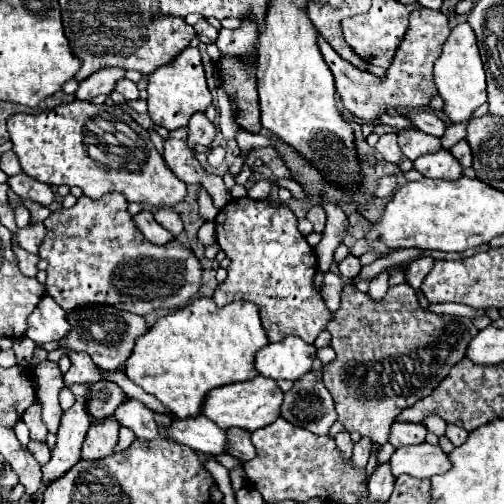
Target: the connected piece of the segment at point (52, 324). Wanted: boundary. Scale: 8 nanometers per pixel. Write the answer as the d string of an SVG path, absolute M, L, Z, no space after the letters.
M44 296L42 304L38 304L38 308L30 314L26 336L34 344L42 346L46 342L58 342L66 338L68 332L70 324L66 320L66 312L62 312L62 308L54 304L52 296Z

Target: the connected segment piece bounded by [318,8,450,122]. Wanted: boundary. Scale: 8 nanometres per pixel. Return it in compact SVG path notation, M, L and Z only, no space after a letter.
M420 8L420 10L412 12L410 26L394 54L392 64L386 70L386 78L382 78L382 80L378 80L368 71L352 66L350 62L342 60L322 36L318 40L318 46L320 46L320 52L326 60L326 64L330 66L330 70L334 74L336 94L340 96L344 108L348 112L352 112L354 116L358 116L360 120L376 122L388 110L426 108L430 104L430 100L438 94L438 90L434 88L434 80L432 80L432 66L434 66L434 60L440 56L442 44L446 42L448 34L450 34L448 18L440 10Z

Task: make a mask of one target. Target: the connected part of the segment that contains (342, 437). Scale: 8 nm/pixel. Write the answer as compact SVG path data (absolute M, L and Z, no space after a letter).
M346 430L336 434L336 444L344 456L352 456L352 440L350 440L350 434Z

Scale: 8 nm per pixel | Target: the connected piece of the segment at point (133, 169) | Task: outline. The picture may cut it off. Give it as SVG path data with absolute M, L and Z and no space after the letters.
M74 100L70 104L60 104L38 114L12 114L8 118L8 134L14 144L12 150L20 160L22 172L48 186L78 186L92 200L98 200L108 192L120 192L126 196L128 202L140 202L154 208L174 206L186 196L186 184L178 180L174 172L164 164L162 156L156 152L150 140L150 134L118 106L106 102L90 104Z

